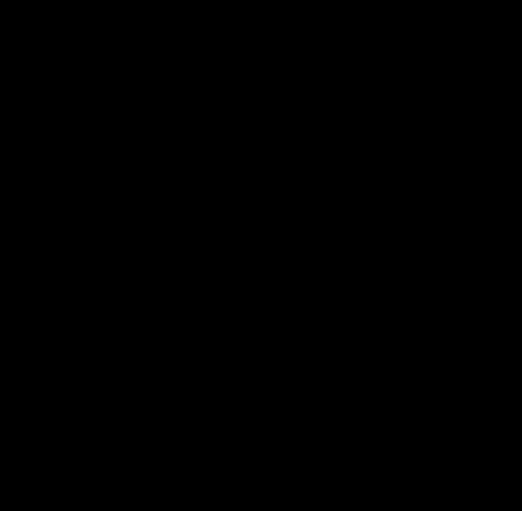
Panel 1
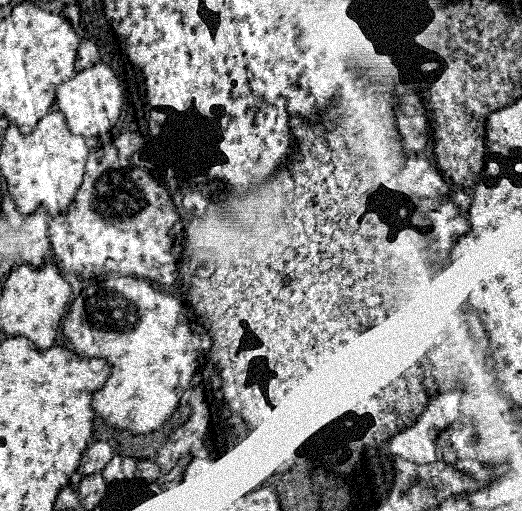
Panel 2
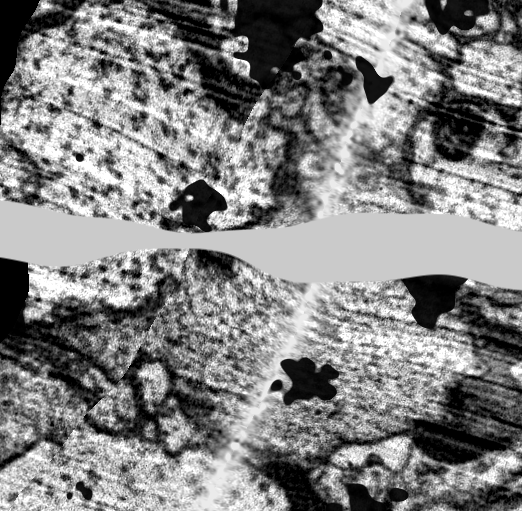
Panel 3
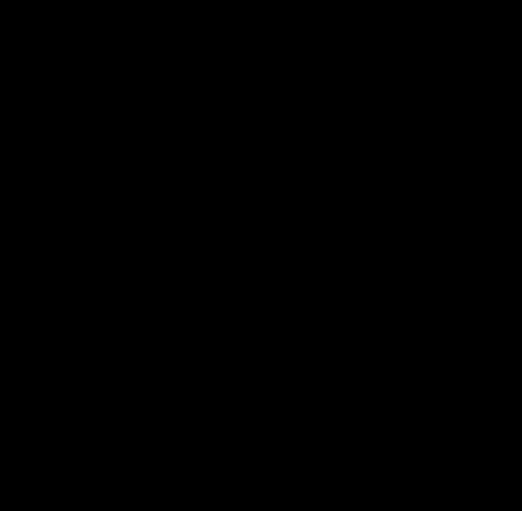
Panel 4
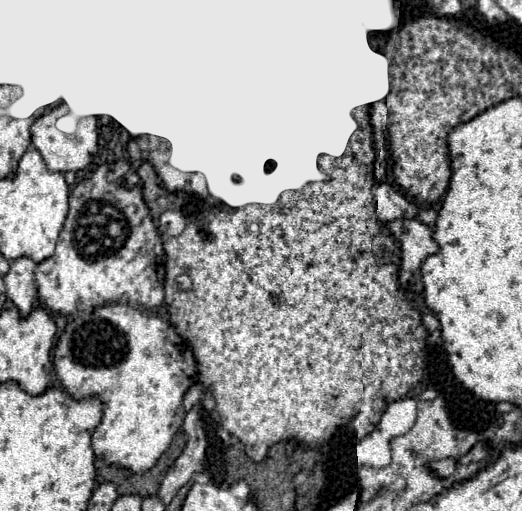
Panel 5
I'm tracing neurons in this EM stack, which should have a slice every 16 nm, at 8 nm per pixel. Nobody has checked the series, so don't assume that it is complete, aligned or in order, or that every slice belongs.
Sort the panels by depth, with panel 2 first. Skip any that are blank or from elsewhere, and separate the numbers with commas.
2, 3, 5

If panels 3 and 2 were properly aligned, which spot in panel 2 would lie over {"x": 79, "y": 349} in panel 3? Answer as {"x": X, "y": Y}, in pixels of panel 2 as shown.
{"x": 391, "y": 95}

